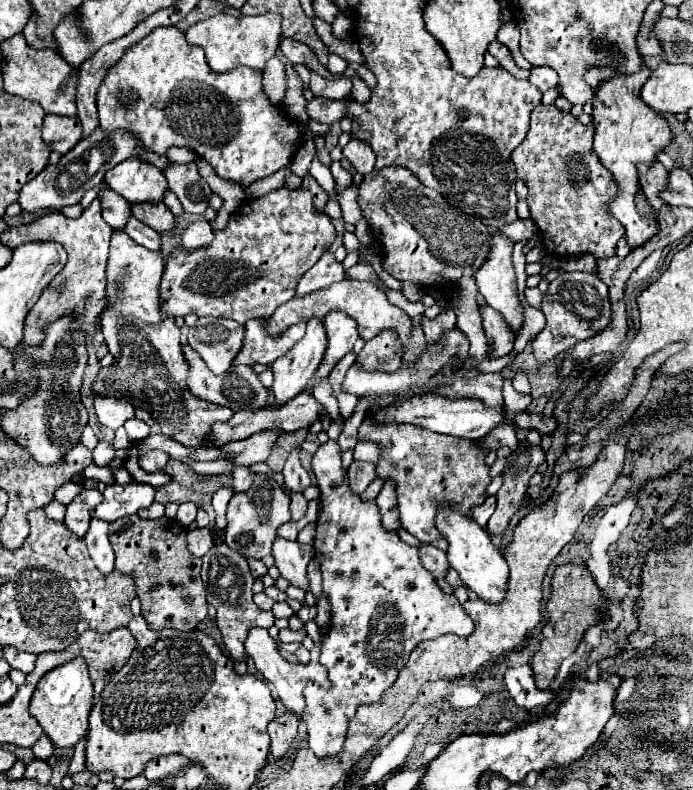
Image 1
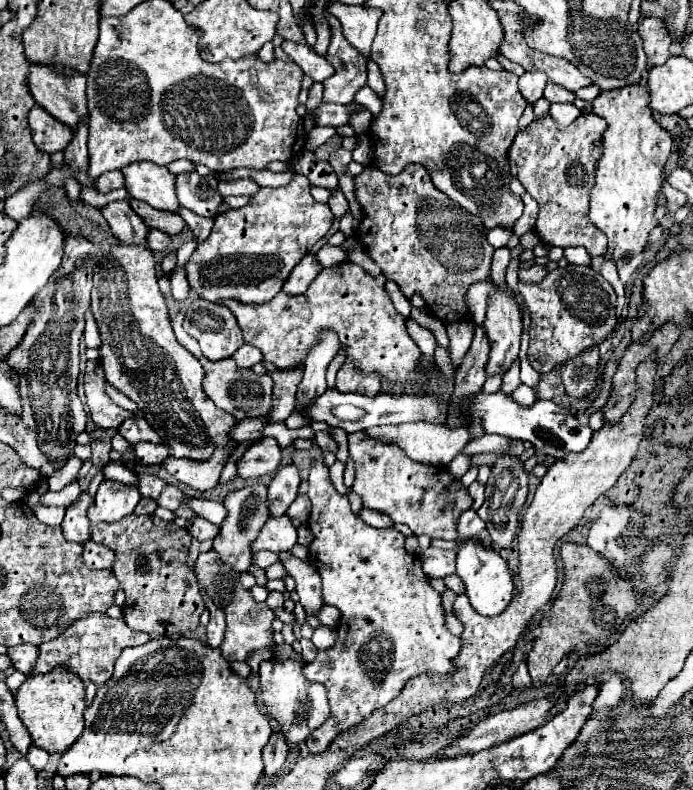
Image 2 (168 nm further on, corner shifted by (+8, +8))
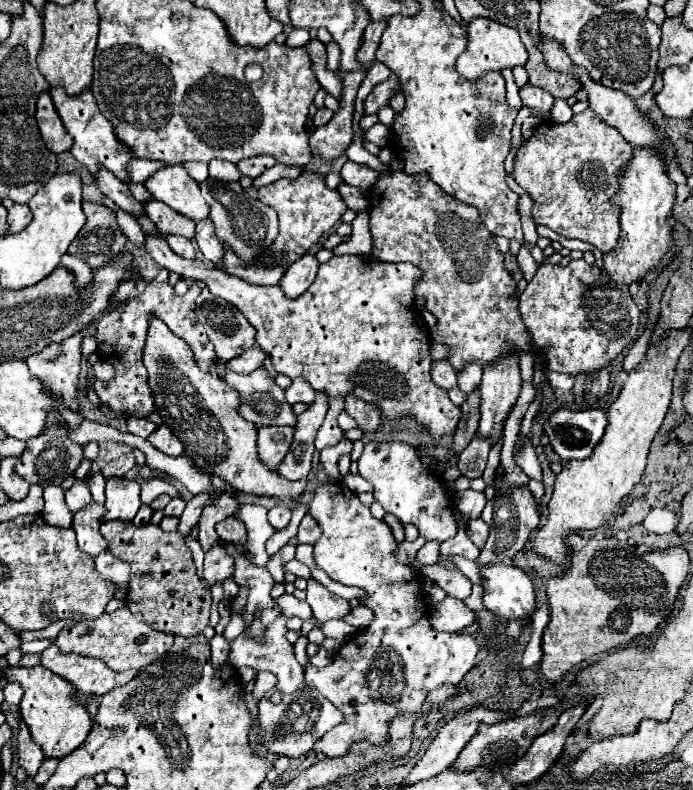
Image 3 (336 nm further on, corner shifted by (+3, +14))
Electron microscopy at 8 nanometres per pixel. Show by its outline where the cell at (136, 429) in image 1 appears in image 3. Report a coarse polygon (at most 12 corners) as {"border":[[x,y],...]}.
{"border":[[146,418],[128,420],[128,432],[148,438],[158,426]]}

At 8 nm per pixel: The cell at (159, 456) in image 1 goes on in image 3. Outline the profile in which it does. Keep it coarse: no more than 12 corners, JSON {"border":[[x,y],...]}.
{"border":[[164,424],[148,440],[168,456],[184,452]]}

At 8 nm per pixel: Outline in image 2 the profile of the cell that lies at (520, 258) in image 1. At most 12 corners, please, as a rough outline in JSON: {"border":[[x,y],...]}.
{"border":[[519,360],[503,378],[501,392],[511,396],[519,380]]}

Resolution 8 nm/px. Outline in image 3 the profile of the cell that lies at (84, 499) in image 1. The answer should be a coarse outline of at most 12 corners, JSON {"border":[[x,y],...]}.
{"border":[[86,504],[74,514],[72,528],[82,552],[98,556],[106,540],[98,526],[106,508]]}

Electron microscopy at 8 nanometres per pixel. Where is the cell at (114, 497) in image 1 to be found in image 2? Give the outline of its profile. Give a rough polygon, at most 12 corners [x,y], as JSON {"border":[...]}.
{"border":[[115,480],[101,482],[89,508],[93,524],[133,514],[141,494]]}

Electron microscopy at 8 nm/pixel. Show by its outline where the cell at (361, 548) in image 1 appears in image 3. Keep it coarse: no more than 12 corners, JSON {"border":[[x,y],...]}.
{"border":[[324,482],[314,560],[374,612],[298,690],[344,720],[314,744],[388,740],[480,642],[438,632],[424,576],[352,490]]}

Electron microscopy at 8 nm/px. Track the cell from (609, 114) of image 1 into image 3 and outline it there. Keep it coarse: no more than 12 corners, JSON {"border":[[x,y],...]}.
{"border":[[634,148],[618,174],[620,240],[604,270],[642,280],[672,246],[666,164]]}

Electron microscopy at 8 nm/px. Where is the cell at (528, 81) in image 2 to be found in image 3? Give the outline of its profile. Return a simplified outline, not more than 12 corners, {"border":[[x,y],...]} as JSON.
{"border":[[534,84],[520,88],[524,106],[534,110],[534,116],[548,112],[554,98],[544,88]]}

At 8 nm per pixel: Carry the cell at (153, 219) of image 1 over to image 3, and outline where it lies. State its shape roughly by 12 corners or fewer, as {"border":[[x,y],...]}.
{"border":[[158,200],[144,204],[162,236],[194,238],[194,222]]}

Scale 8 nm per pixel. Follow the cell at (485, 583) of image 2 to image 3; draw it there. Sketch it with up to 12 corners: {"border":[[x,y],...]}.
{"border":[[512,564],[480,566],[484,608],[500,620],[534,610],[530,578]]}

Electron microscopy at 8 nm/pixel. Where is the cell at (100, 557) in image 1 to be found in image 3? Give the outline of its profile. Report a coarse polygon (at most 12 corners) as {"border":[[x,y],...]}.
{"border":[[102,552],[96,570],[118,588],[128,590],[130,566]]}

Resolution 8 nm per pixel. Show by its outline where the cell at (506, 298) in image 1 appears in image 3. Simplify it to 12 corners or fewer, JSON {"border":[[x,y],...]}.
{"border":[[518,356],[484,368],[480,436],[498,440],[518,398]]}

